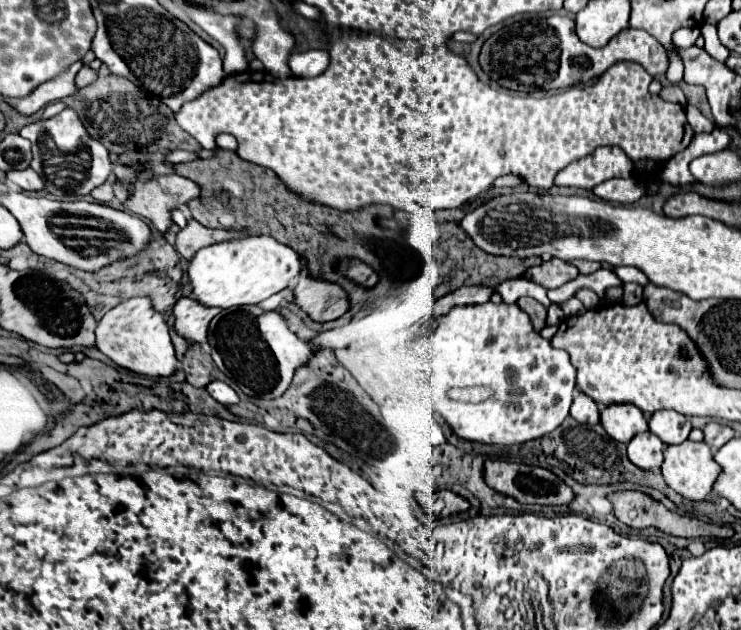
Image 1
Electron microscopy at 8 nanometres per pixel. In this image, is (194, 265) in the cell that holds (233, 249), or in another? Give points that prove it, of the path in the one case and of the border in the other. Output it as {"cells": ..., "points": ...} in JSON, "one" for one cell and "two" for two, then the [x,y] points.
{"cells":"one","points":[[213,259]]}

